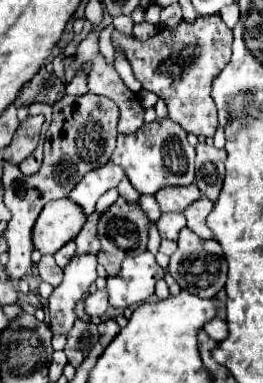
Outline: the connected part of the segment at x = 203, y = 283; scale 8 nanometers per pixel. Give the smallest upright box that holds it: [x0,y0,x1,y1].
[167,228,227,298]

